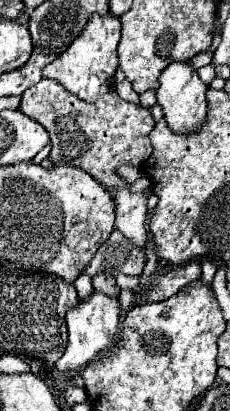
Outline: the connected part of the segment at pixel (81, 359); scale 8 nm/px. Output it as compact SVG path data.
M94 292L90 300L80 302L78 308L72 308L66 314L68 346L66 346L66 352L62 354L62 358L54 364L56 370L66 372L66 374L74 374L74 372L80 372L84 366L88 366L90 362L94 362L102 352L106 352L114 344L118 320L120 320L118 300L110 298L106 294L100 294L100 292Z

